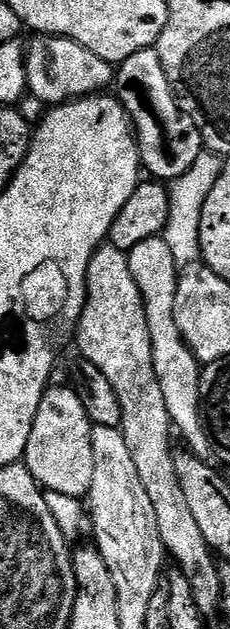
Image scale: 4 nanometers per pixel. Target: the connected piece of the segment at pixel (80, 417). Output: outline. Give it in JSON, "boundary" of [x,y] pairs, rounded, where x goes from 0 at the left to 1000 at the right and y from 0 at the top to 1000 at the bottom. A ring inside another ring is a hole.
{"boundary":[[[213,615],[187,623],[161,647],[161,666],[143,666],[143,685],[126,685],[126,704],[109,722],[109,738],[143,762],[209,784],[374,792],[404,768],[404,704],[396,703],[400,674],[370,647],[322,617],[239,618]]]}

